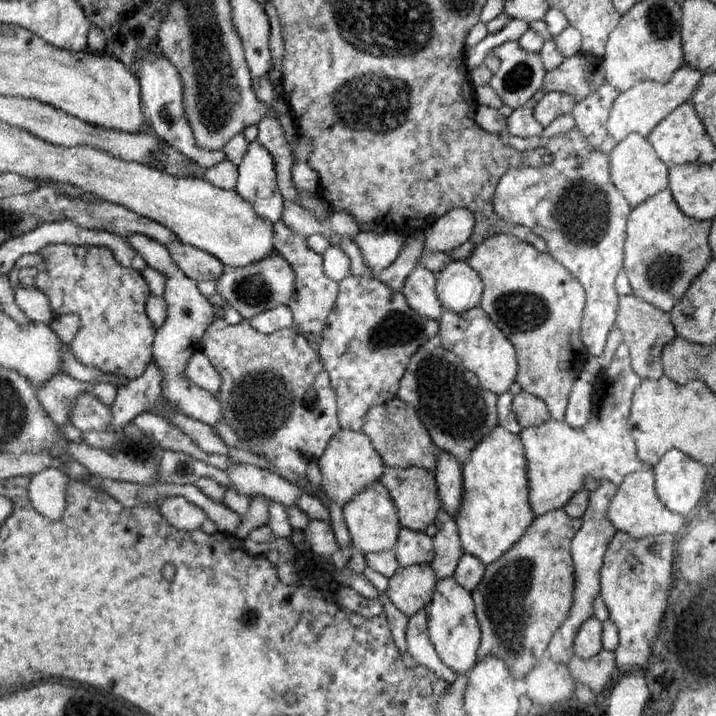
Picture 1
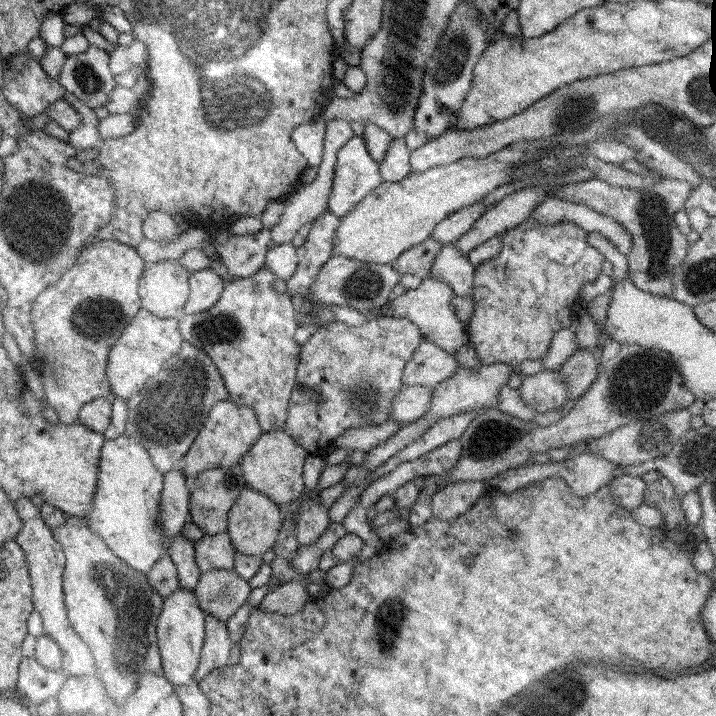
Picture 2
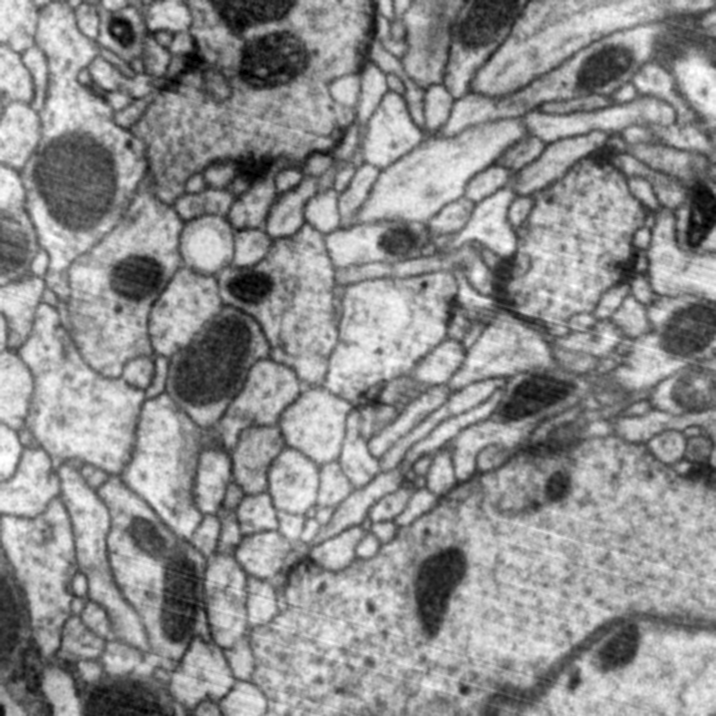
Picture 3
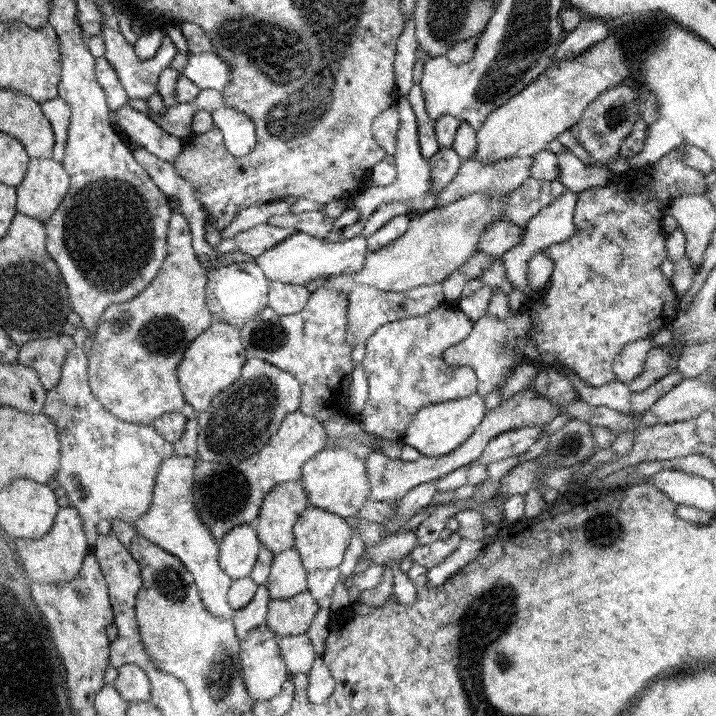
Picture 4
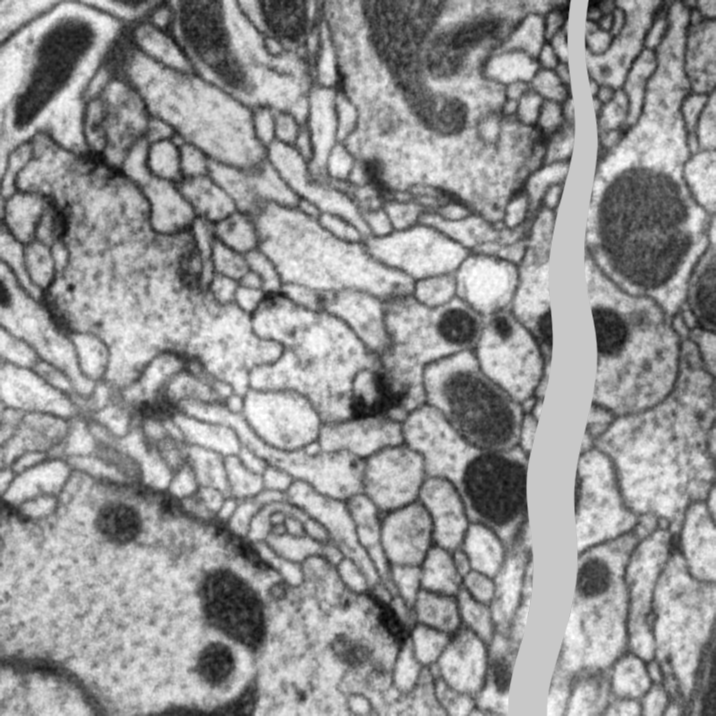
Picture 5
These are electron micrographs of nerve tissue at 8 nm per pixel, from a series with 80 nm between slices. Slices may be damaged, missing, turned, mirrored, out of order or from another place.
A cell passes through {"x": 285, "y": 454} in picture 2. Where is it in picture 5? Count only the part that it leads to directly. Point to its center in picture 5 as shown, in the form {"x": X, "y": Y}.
{"x": 392, "y": 478}

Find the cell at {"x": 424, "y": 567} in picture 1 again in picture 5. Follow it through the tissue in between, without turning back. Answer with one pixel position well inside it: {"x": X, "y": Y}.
{"x": 442, "y": 613}

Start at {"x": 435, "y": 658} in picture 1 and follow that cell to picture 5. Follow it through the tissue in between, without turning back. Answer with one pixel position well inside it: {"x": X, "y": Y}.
{"x": 428, "y": 644}

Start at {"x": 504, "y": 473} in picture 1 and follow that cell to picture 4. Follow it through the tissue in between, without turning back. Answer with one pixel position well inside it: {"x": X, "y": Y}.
{"x": 172, "y": 523}

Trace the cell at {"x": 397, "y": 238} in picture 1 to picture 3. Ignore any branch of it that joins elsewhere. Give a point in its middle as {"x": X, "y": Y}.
{"x": 284, "y": 218}

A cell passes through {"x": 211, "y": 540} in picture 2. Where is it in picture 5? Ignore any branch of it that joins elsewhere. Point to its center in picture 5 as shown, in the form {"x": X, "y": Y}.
{"x": 438, "y": 574}

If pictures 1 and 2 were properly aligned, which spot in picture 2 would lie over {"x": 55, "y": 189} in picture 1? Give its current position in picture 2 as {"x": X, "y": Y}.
{"x": 559, "y": 175}

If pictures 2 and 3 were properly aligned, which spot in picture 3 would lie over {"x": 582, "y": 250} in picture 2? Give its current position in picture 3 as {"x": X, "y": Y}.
{"x": 622, "y": 204}

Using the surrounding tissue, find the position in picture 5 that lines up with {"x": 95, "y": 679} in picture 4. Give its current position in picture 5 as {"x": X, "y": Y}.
{"x": 666, "y": 674}

